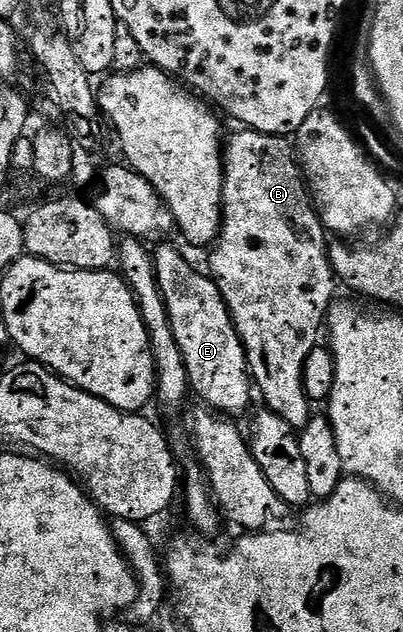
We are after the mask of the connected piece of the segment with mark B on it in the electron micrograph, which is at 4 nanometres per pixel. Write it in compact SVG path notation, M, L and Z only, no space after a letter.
M243 129L240 132L240 135L235 135L231 140L229 138L226 140L223 152L223 229L219 232L218 239L215 240L209 251L209 254L211 254L209 274L219 287L221 297L231 314L231 320L235 323L239 340L243 342L243 348L247 354L247 365L254 386L257 388L258 394L259 391L263 394L262 406L268 411L277 413L277 417L281 417L281 421L289 421L291 427L302 429L309 425L313 416L312 401L307 395L307 390L303 387L303 366L309 357L309 353L313 353L313 349L320 346L319 330L324 330L327 313L331 310L332 302L336 298L337 280L335 271L331 267L329 235L312 203L311 194L304 182L303 170L300 167L297 151L292 140L282 135L270 135L250 129Z

